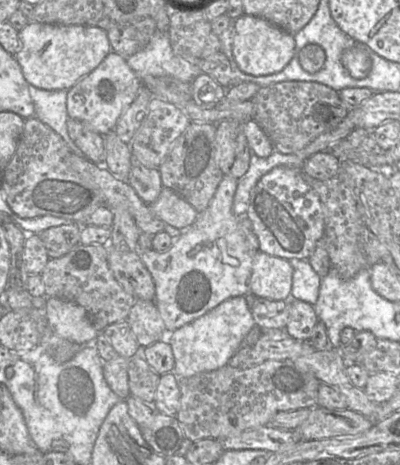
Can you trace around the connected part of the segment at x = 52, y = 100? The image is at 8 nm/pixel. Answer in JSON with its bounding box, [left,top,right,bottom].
[28,85,85,157]

